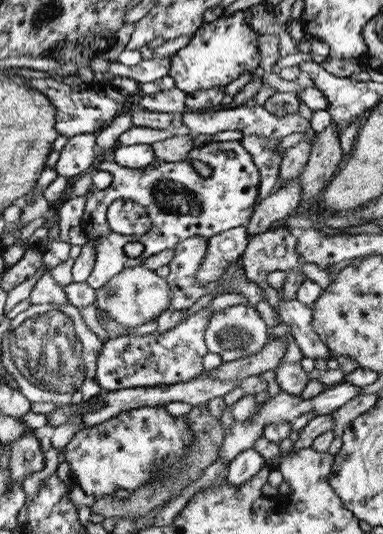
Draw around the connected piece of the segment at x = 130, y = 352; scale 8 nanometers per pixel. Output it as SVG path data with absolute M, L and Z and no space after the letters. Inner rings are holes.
M202 308L181 321L166 333L110 338L102 343L97 357L96 381L100 387L118 391L132 387L168 386L198 377L205 369L204 356L208 353L205 329L214 313Z

